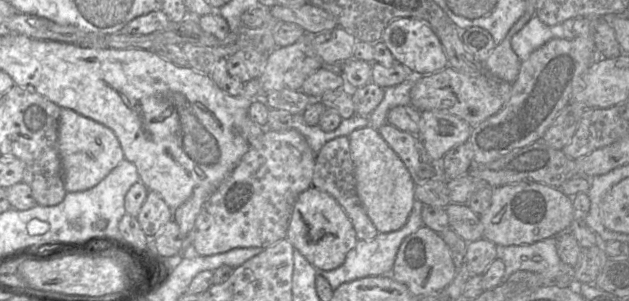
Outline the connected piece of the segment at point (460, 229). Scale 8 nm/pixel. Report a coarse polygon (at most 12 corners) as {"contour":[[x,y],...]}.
{"contour":[[450,203],[449,227],[469,243],[483,238],[480,216]]}

